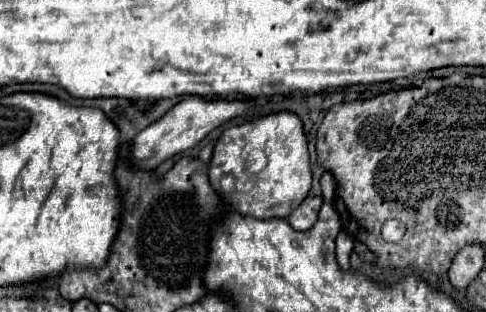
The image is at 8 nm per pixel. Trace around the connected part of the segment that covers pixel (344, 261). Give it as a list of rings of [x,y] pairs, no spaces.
[[[340,231],[338,237],[336,237],[336,257],[340,269],[344,269],[344,271],[352,271],[352,267],[350,267],[352,247],[354,247],[352,237],[346,231]]]

